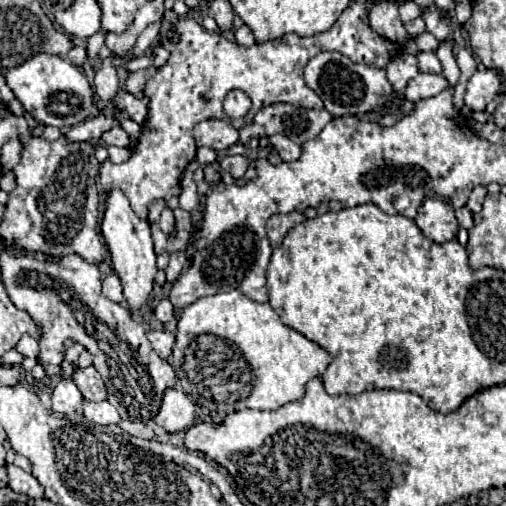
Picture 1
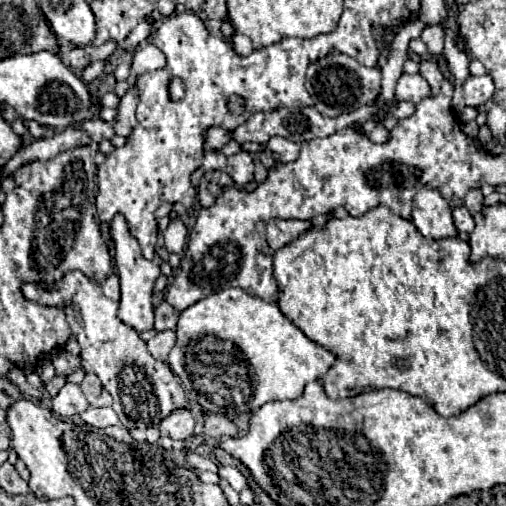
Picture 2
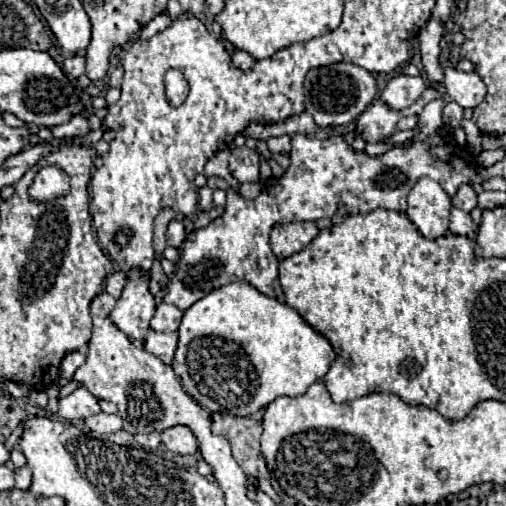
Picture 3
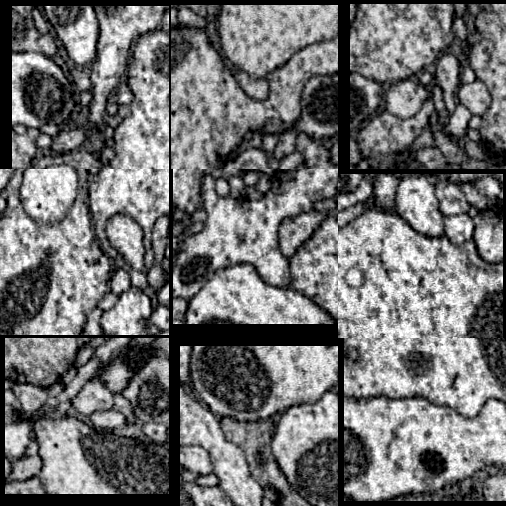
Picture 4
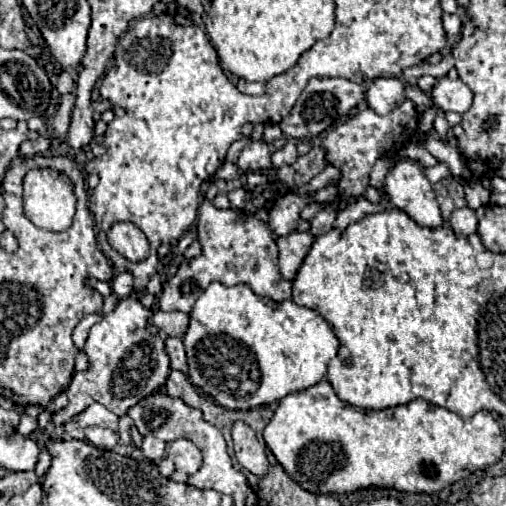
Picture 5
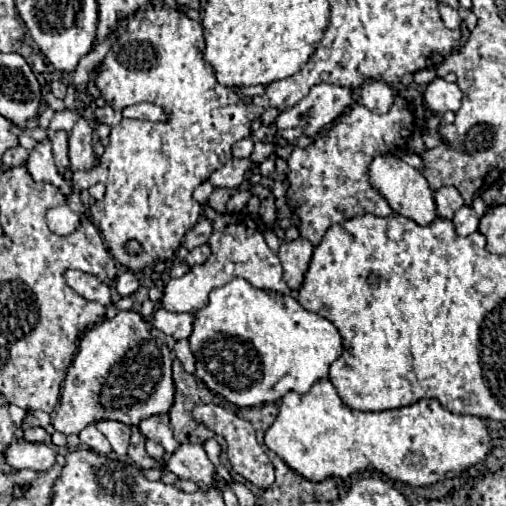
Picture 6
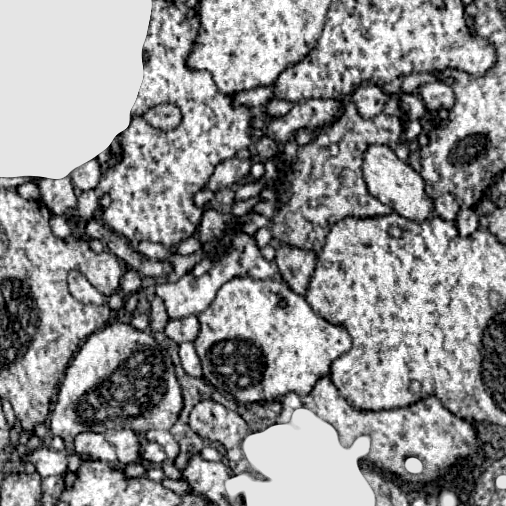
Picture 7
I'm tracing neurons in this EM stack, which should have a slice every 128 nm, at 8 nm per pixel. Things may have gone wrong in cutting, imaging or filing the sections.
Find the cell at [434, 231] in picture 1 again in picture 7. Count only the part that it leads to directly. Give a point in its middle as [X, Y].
[396, 185]

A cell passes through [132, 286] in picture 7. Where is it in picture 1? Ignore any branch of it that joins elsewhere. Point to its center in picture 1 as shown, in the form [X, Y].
[112, 284]

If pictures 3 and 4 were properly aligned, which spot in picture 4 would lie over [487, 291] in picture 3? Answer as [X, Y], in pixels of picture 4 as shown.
[484, 296]

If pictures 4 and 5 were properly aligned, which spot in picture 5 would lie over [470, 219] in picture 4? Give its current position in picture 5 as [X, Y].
[473, 214]

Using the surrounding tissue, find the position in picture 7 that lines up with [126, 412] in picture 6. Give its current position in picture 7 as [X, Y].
[126, 412]

